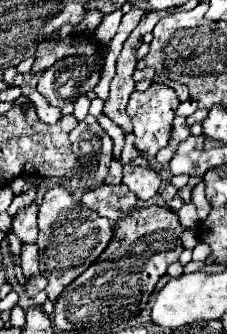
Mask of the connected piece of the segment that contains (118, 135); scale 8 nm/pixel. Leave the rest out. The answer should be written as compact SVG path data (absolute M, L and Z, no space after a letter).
M104 114L99 115L97 117L97 121L113 140L113 159L119 160L121 162L121 150L123 149L125 143L124 132Z

